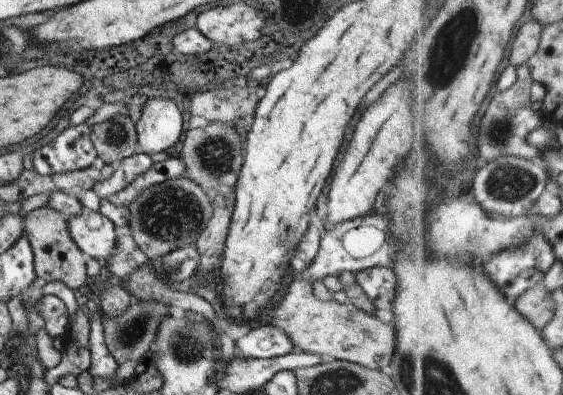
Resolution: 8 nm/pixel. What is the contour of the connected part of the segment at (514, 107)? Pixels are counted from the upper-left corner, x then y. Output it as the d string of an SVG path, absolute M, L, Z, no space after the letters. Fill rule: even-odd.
M529 64L519 67L518 72L518 82L510 90L500 92L492 99L481 121L479 131L480 164L495 161L499 156L505 154L515 154L544 163L542 151L529 143L531 133L545 123L544 115L538 114L533 109L532 89L536 79Z

